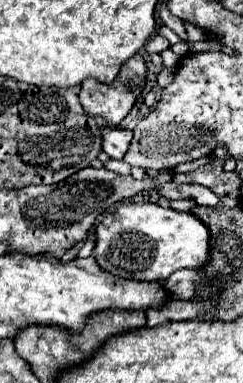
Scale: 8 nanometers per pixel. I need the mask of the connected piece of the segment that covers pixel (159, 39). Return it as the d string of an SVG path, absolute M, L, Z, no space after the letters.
M155 34L151 40L149 40L149 44L145 46L147 48L147 52L149 54L153 54L153 52L163 52L163 50L167 50L169 48L169 42L163 38L163 36L159 36L159 34Z

